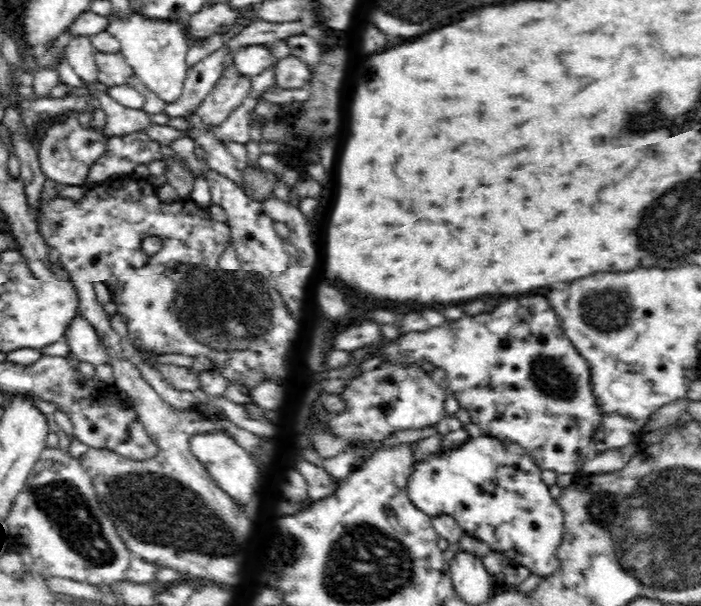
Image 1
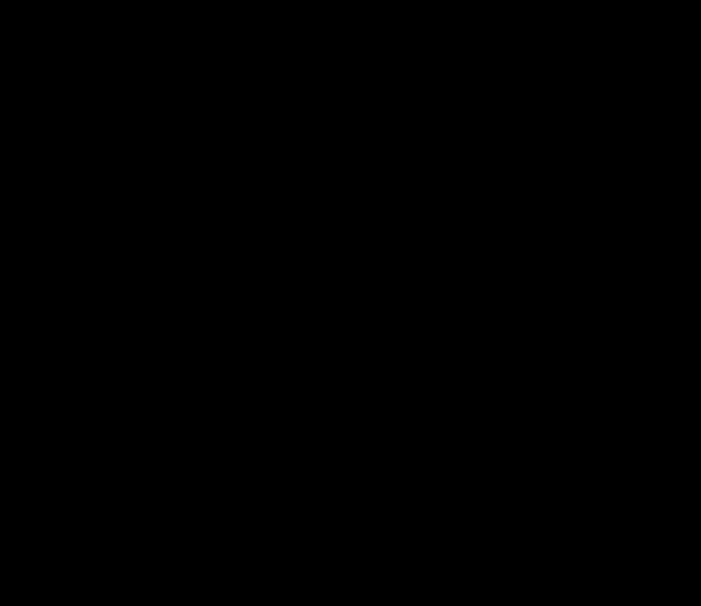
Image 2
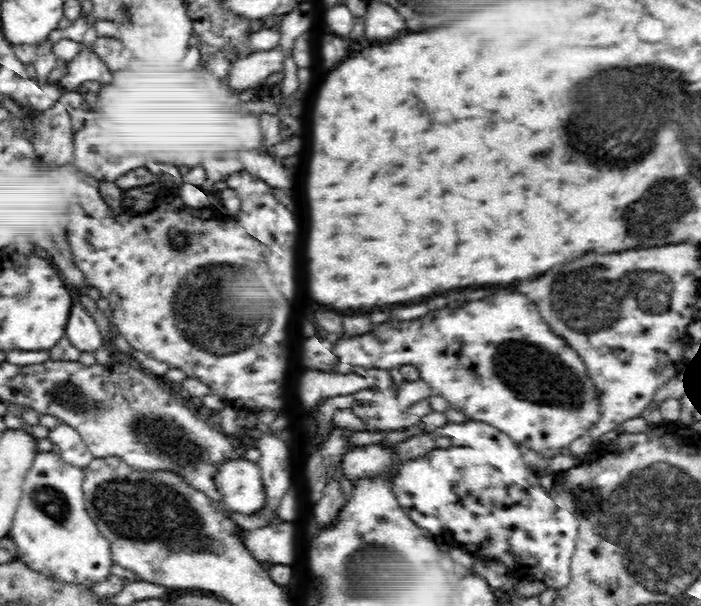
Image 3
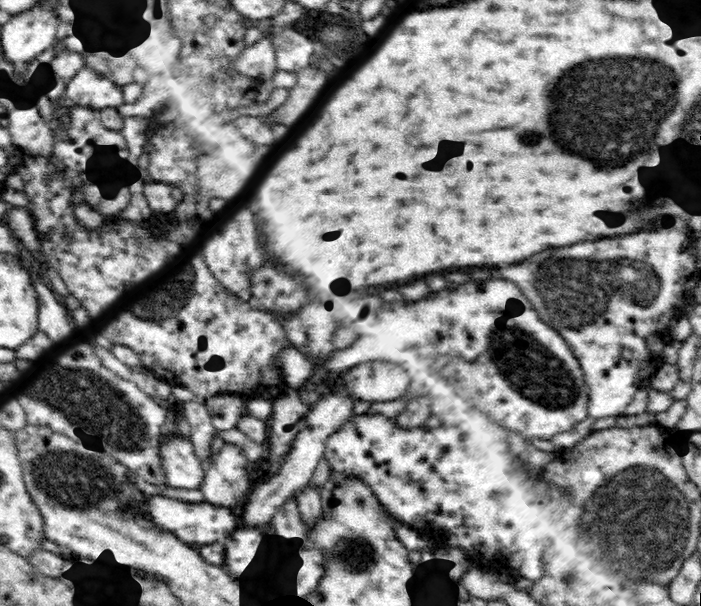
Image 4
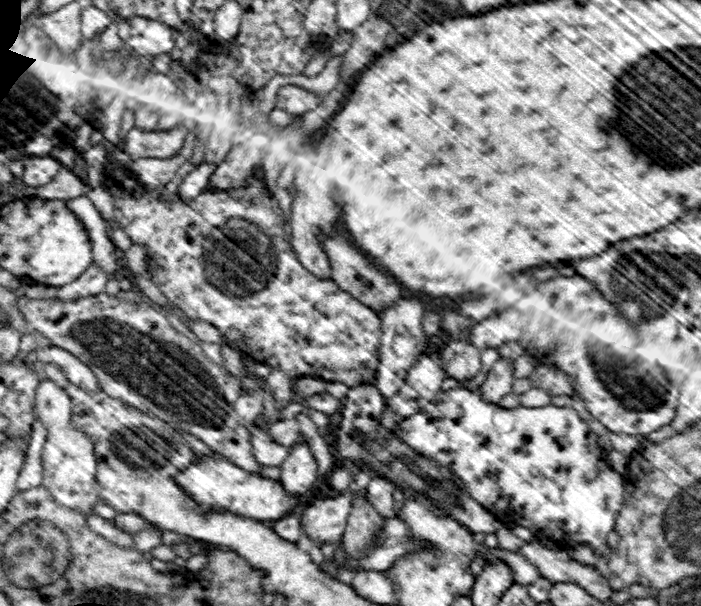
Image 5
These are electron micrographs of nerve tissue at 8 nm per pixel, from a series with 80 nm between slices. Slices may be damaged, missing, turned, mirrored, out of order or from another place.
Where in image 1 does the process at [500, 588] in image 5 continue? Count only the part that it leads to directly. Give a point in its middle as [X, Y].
[470, 579]

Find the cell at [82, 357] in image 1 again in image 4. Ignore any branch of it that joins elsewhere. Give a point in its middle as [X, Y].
[54, 323]

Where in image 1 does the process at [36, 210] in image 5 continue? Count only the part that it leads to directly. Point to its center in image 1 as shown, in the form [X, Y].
[19, 300]

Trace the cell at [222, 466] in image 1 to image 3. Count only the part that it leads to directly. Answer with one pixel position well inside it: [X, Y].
[239, 482]

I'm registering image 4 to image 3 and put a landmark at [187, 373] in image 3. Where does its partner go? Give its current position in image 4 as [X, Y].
[121, 343]

